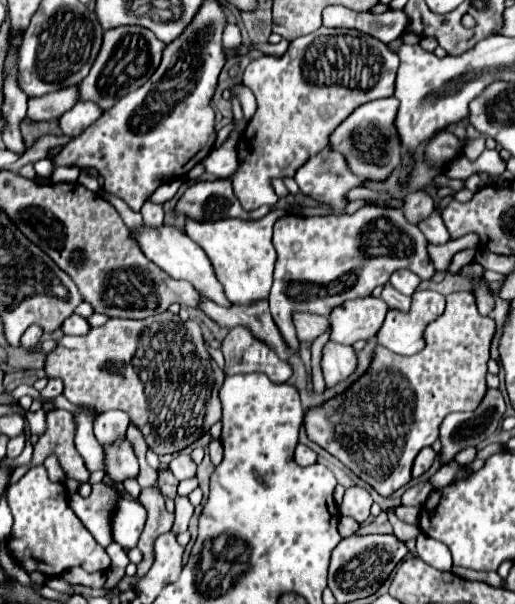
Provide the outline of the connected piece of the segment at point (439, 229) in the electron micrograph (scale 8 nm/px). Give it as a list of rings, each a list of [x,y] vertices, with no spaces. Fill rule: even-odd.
[[[432,212],[426,220],[420,220],[418,228],[422,230],[422,234],[426,236],[426,240],[430,244],[446,244],[450,240],[448,230],[446,230],[446,226],[444,226],[438,212]]]

